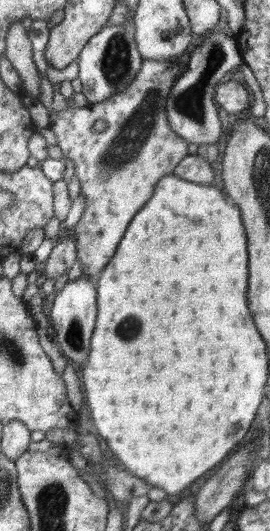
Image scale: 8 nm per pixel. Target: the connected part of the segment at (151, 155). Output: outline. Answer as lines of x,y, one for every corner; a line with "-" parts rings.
143,60
141,64
140,73
133,82
111,98
86,107
73,105
62,111
49,112
49,127
56,136
56,145
61,148
61,159
73,162
74,176
78,178
81,188
80,195
86,199
84,212
72,228
72,234
76,238
76,257
81,264
82,274
90,276
93,280
97,279
113,258
131,219
142,206
145,206
151,194
154,194
154,188
159,179
165,175
173,175
178,162
189,155
188,142
173,132
165,112
169,91
185,67
179,61
169,63
169,61

